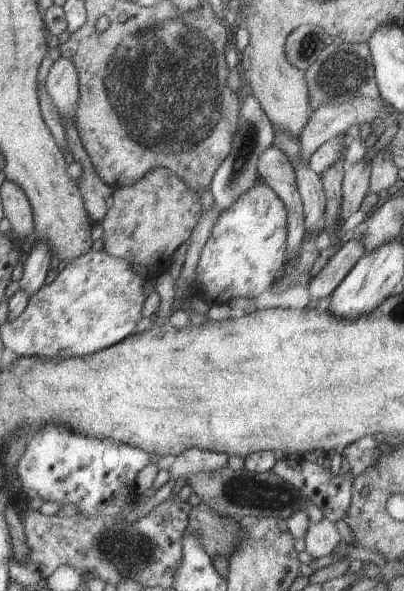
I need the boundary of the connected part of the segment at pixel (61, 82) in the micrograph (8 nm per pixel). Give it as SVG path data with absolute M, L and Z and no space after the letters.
M60 57L57 61L53 61L45 79L45 89L61 121L74 120L75 123L81 96L79 76L70 59Z

